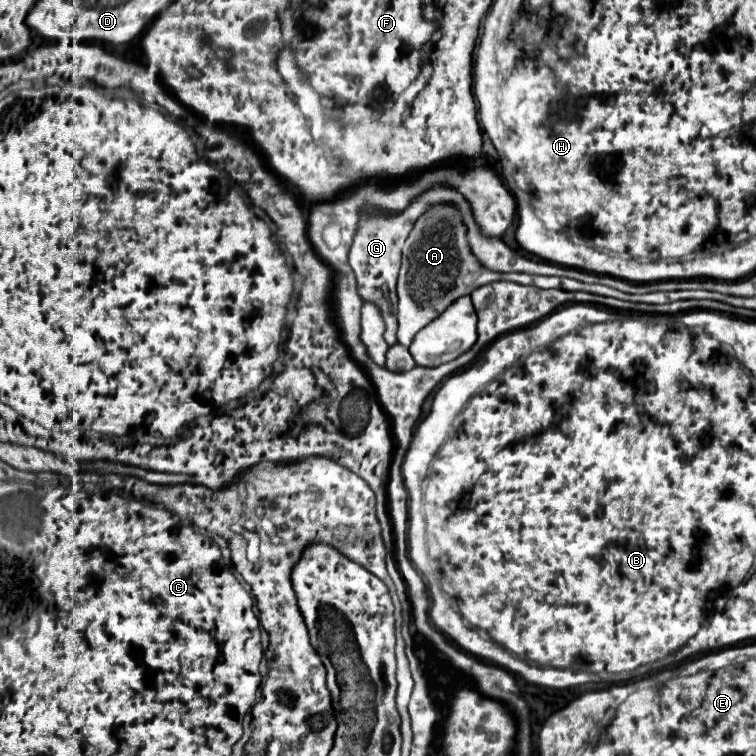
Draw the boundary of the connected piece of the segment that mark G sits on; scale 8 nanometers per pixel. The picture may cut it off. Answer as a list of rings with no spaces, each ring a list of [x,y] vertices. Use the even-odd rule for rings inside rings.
[[[436,184],[430,190],[424,190],[422,194],[418,194],[416,198],[412,198],[410,206],[398,214],[388,214],[384,210],[376,212],[372,218],[366,220],[366,224],[358,226],[358,232],[354,236],[354,244],[350,248],[350,266],[356,274],[358,286],[360,286],[360,296],[364,300],[376,302],[384,314],[386,320],[386,332],[384,338],[388,342],[388,346],[396,344],[396,332],[392,332],[392,322],[394,322],[394,314],[396,314],[396,306],[398,306],[398,296],[396,296],[396,280],[398,280],[398,272],[400,272],[400,254],[402,254],[402,246],[404,240],[408,238],[416,218],[420,218],[420,214],[424,214],[424,210],[432,204],[432,202],[454,202],[460,198],[464,198],[456,188],[446,186],[446,184]]]

